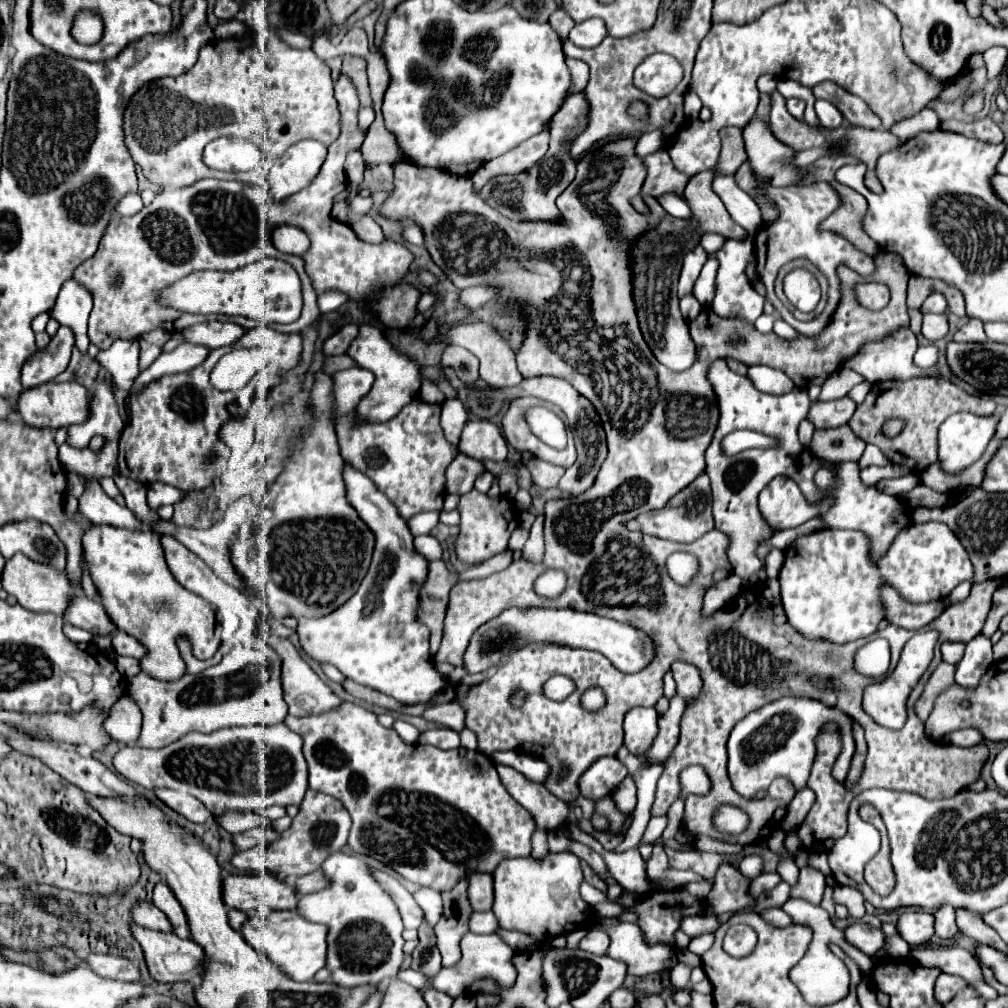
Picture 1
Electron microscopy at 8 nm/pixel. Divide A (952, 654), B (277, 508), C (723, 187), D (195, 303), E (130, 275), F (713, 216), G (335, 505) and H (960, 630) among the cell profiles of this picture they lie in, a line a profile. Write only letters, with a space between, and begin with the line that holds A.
A
B G
C
D
E
F
H

